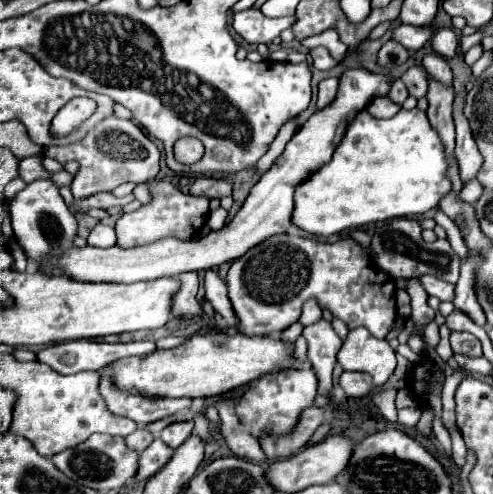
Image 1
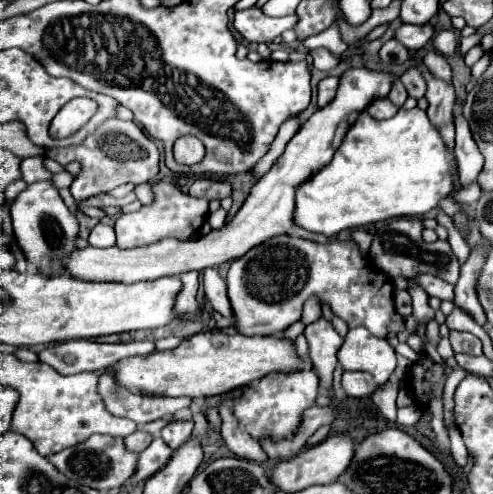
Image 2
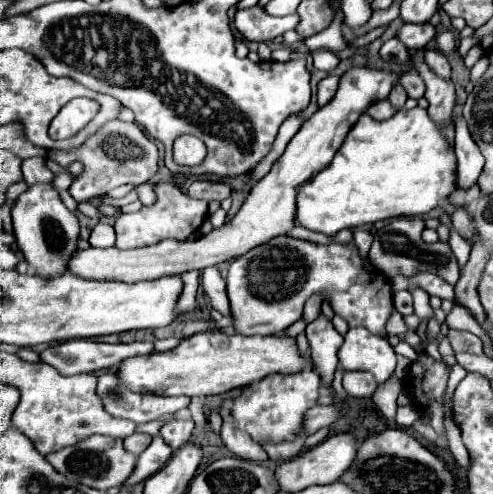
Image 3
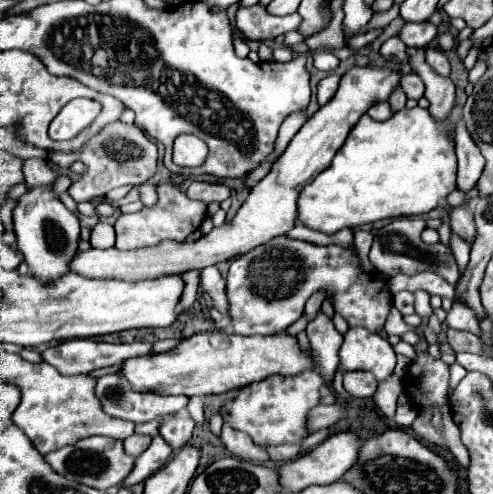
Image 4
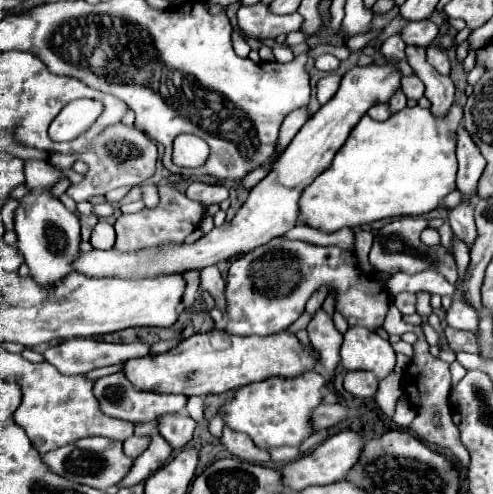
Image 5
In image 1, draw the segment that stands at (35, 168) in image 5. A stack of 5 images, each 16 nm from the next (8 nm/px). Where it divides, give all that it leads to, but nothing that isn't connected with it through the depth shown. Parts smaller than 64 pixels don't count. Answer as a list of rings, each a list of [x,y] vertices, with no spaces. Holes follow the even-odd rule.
[[[32,156],[32,158],[24,158],[20,160],[20,178],[30,184],[32,180],[40,180],[40,178],[50,178],[52,174],[44,170],[42,162],[38,156]]]

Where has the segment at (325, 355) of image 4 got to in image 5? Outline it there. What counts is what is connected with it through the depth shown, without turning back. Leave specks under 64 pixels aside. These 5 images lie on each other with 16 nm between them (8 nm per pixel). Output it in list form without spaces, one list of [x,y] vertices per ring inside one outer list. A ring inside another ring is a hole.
[[[320,308],[308,324],[308,334],[310,334],[310,344],[320,354],[322,368],[328,374],[332,374],[336,364],[340,362],[340,347],[342,345],[342,334],[336,330],[332,316]]]

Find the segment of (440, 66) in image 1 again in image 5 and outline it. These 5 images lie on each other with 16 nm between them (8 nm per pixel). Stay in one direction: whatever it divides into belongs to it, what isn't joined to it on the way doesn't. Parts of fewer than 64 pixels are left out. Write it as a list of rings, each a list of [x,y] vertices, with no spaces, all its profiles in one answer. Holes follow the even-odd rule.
[[[438,44],[428,46],[428,62],[434,68],[438,68],[440,74],[444,74],[444,76],[450,74],[450,58],[448,58],[448,54],[446,54],[446,50],[442,46],[438,46]]]

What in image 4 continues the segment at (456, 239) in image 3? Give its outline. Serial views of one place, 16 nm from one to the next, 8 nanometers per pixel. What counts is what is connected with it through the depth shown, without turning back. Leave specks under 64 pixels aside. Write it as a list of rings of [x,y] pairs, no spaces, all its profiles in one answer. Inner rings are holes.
[[[452,234],[452,252],[454,252],[454,256],[456,256],[456,262],[458,264],[458,270],[461,276],[464,274],[464,268],[466,268],[466,264],[468,264],[470,246],[468,246],[464,240],[460,240],[456,234]]]

